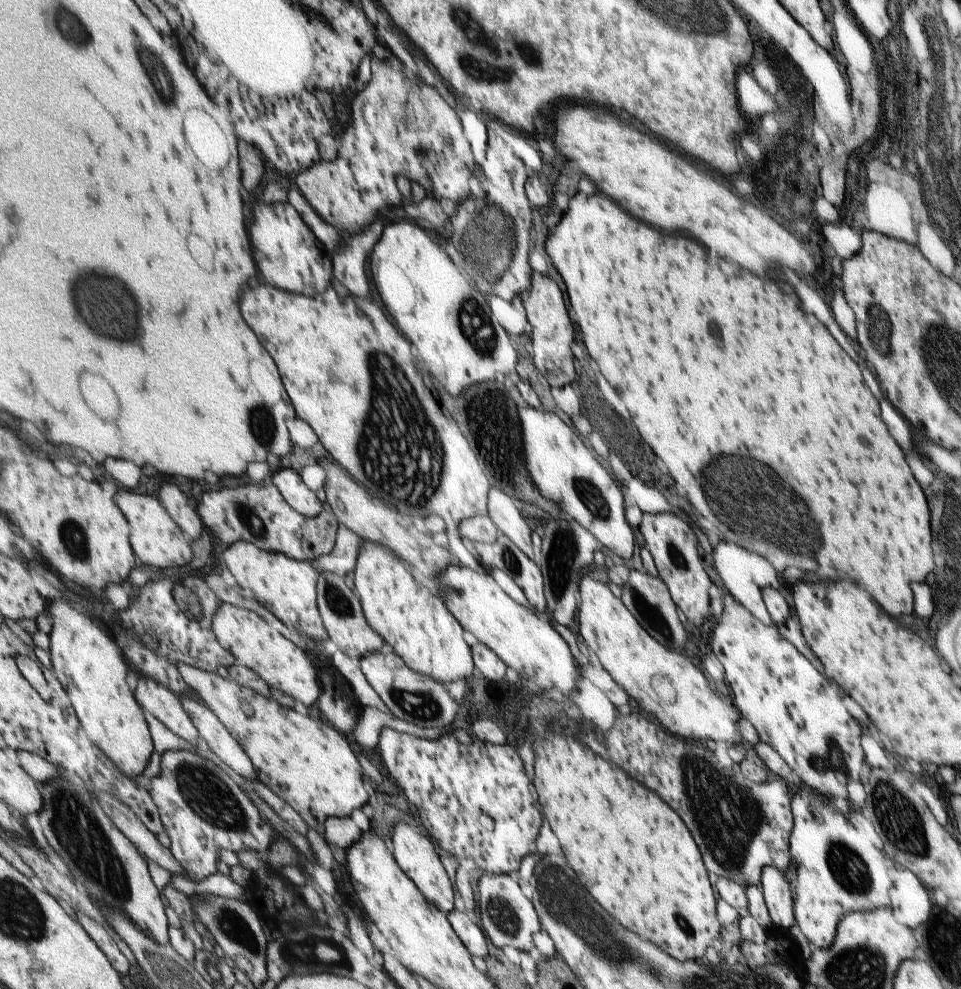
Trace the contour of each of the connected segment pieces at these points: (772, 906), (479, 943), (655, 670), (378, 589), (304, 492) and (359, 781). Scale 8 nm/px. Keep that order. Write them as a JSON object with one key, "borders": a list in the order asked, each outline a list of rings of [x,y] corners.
{"borders":[[[[764,867],[760,884],[772,926],[788,930],[794,926],[796,919],[793,911],[794,897],[784,874],[779,868]]],[[[452,911],[447,917],[468,952],[483,962],[488,955],[488,936],[464,912]]],[[[587,573],[579,584],[578,630],[584,644],[593,650],[602,666],[612,678],[650,712],[665,731],[690,740],[726,742],[743,749],[742,735],[738,730],[738,710],[728,696],[712,690],[706,676],[692,664],[683,652],[673,651],[656,642],[629,607],[610,592],[606,584],[594,580]]],[[[362,539],[355,572],[356,591],[362,594],[362,606],[366,606],[366,618],[374,622],[374,630],[382,634],[387,648],[404,659],[418,674],[429,676],[446,684],[474,676],[470,646],[464,640],[463,626],[450,614],[439,596],[432,594],[422,583],[414,579],[411,565],[398,557],[387,546]]],[[[285,468],[276,471],[273,475],[275,483],[286,497],[286,500],[300,514],[316,518],[325,511],[322,500],[318,498],[316,491],[306,484],[301,473],[292,470],[292,468]]],[[[182,663],[181,675],[190,683],[194,694],[204,701],[229,727],[230,732],[250,755],[261,782],[290,804],[305,820],[308,826],[324,836],[326,822],[332,817],[350,817],[354,810],[368,802],[368,792],[364,789],[362,767],[358,754],[352,746],[352,739],[321,718],[304,715],[298,709],[285,707],[275,699],[268,698],[254,689],[242,686],[234,678],[224,678],[219,673],[200,669]]]]}

